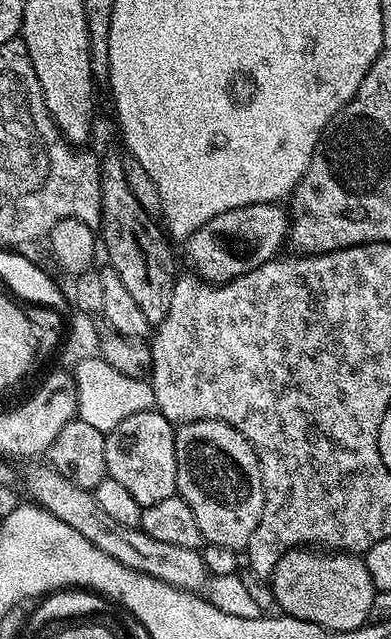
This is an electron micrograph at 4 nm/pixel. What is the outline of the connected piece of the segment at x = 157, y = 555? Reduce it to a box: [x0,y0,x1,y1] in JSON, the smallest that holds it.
[25,462,211,593]

